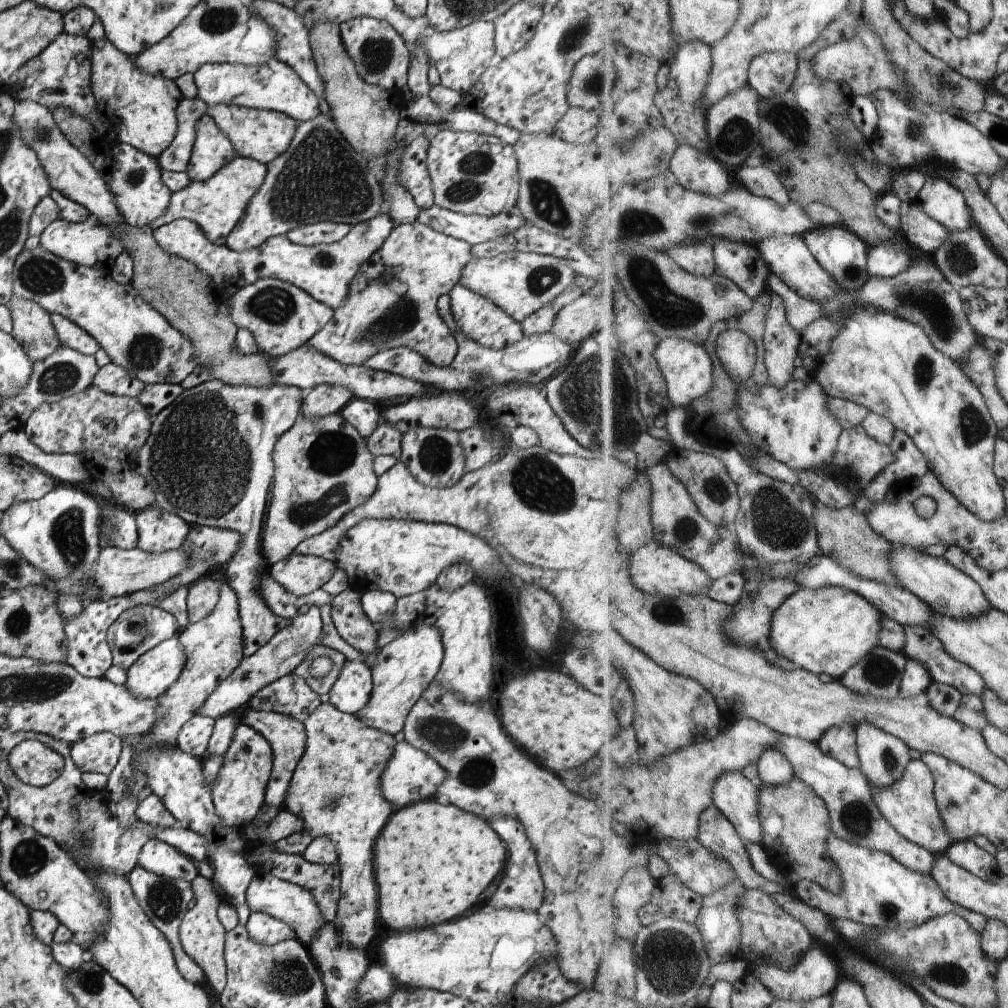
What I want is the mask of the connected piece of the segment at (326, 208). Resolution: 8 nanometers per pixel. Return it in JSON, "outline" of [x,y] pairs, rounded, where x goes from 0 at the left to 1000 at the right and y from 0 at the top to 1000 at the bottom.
{"outline":[[[319,111],[314,116],[295,123],[286,147],[269,159],[265,165],[262,181],[246,199],[238,220],[223,237],[223,243],[231,249],[250,248],[266,236],[283,233],[291,226],[319,219],[343,221],[347,224],[370,217],[377,212],[380,188],[376,175],[367,171],[365,160],[347,145],[335,131],[329,115]]]}

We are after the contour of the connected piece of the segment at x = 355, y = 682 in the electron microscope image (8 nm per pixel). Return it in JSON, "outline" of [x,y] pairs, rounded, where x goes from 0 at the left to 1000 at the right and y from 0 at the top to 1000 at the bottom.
{"outline":[[[343,654],[334,676],[326,685],[326,696],[335,704],[352,709],[364,700],[370,675],[363,656]]]}

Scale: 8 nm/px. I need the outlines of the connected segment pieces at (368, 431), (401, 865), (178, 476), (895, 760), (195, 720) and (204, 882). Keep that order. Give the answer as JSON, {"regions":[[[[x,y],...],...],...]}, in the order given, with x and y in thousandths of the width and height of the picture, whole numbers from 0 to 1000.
{"regions":[[[[354,393],[350,394],[337,410],[353,424],[362,437],[376,424],[379,417],[376,402]]],[[[433,792],[423,793],[411,798],[406,798],[402,801],[397,801],[391,804],[385,815],[378,823],[377,829],[373,832],[370,841],[370,864],[375,881],[375,897],[376,897],[376,911],[379,911],[387,921],[391,923],[411,923],[411,921],[425,921],[442,913],[448,913],[452,909],[458,909],[464,901],[468,901],[474,895],[474,889],[482,883],[482,879],[486,879],[490,875],[490,871],[498,865],[503,854],[503,840],[499,833],[492,827],[492,824],[487,820],[486,815],[471,808],[462,806],[456,801],[445,797],[438,799],[433,796]]],[[[210,374],[210,377],[183,386],[173,399],[151,415],[147,437],[132,458],[136,469],[144,474],[153,487],[153,502],[178,512],[189,522],[218,523],[235,526],[239,530],[239,543],[220,564],[224,577],[235,589],[241,621],[242,652],[250,651],[276,624],[281,624],[288,617],[287,614],[274,611],[257,588],[257,573],[267,563],[259,548],[259,530],[273,467],[270,447],[278,432],[295,418],[302,393],[303,389],[292,382],[272,380],[263,384],[230,383]]],[[[857,715],[850,721],[855,763],[860,766],[867,780],[880,782],[896,774],[906,755],[903,738],[863,715]]],[[[194,708],[179,723],[176,740],[185,748],[202,752],[206,737],[211,727],[213,714],[200,708]]],[[[196,868],[190,875],[191,884],[193,885],[194,897],[191,901],[181,910],[178,919],[178,932],[181,940],[187,945],[190,952],[198,958],[203,966],[204,973],[208,978],[219,985],[225,975],[225,960],[223,957],[223,927],[225,924],[216,912],[216,898],[220,894],[216,885],[211,880],[209,872]]]]}

